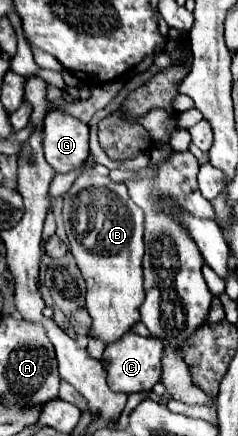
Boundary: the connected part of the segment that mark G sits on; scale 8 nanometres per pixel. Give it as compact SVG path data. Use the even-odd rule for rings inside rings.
M50 110L44 118L44 156L56 172L70 172L88 158L88 126L60 110Z

